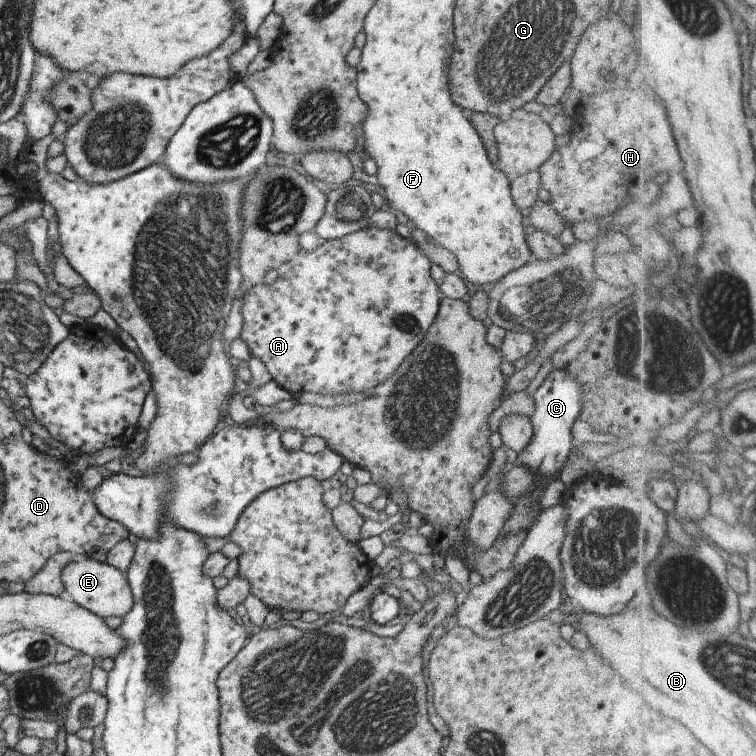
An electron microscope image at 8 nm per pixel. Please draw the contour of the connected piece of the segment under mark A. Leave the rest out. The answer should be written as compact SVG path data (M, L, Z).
M364 227L357 232L345 234L341 238L333 238L333 240L320 240L317 248L312 252L299 254L292 253L279 264L278 275L276 280L271 284L258 283L254 284L243 295L243 303L240 308L242 317L241 330L239 332L239 340L245 342L247 350L251 356L251 360L259 361L270 380L273 380L279 387L287 388L287 391L299 392L319 392L319 395L335 396L338 394L347 394L347 392L365 393L371 387L381 384L385 378L389 378L397 366L403 362L403 358L421 342L425 337L425 332L431 326L437 308L440 305L438 286L430 276L431 262L419 252L412 242L401 238L395 231L381 230L381 228Z

